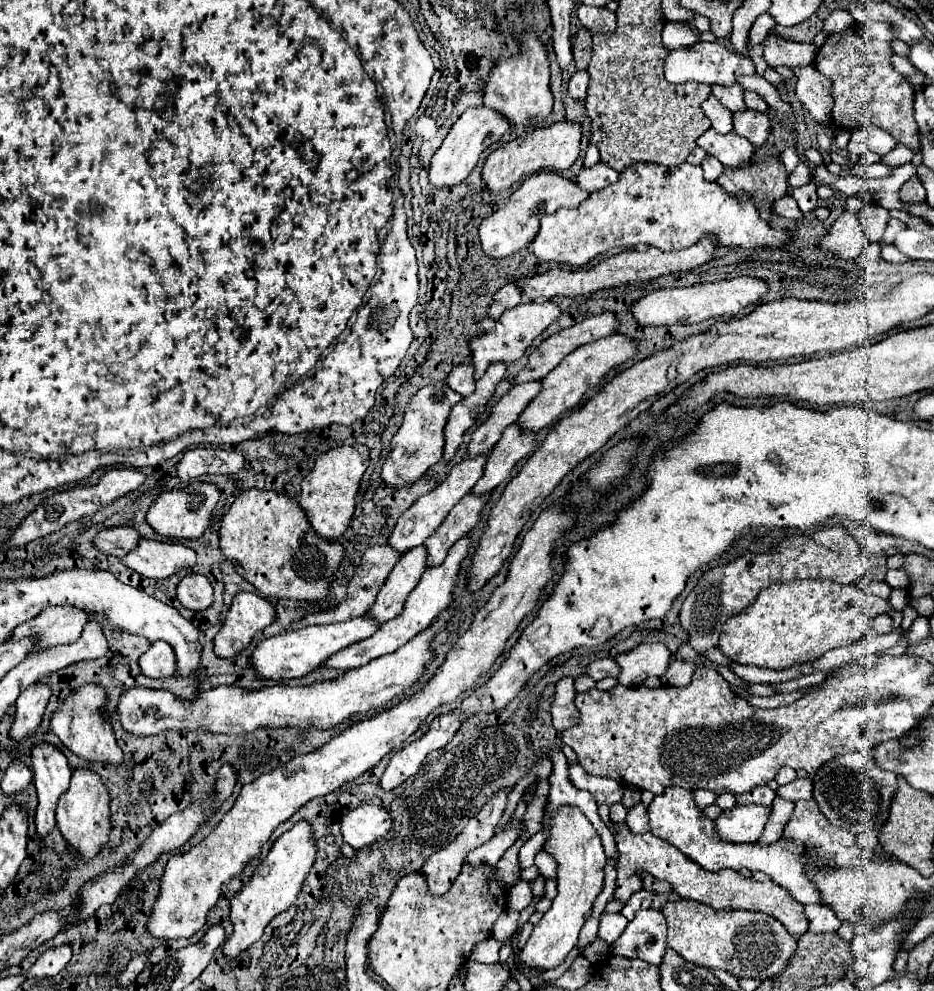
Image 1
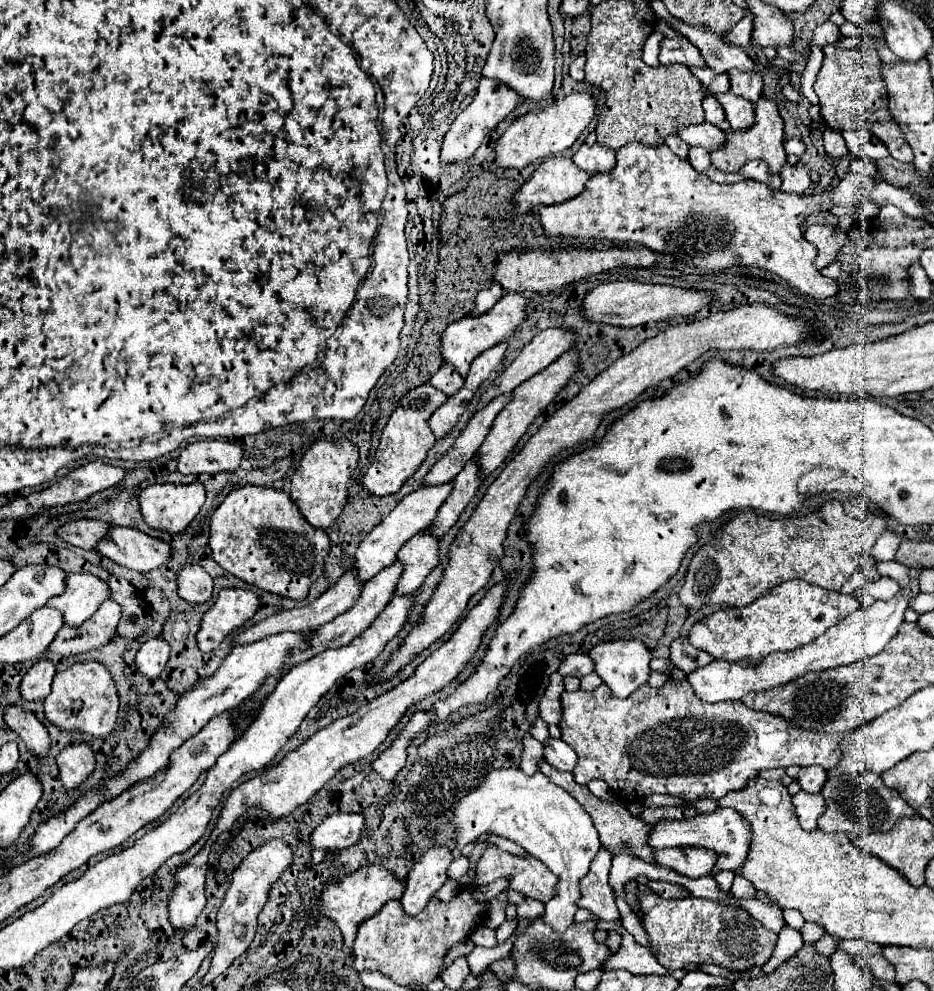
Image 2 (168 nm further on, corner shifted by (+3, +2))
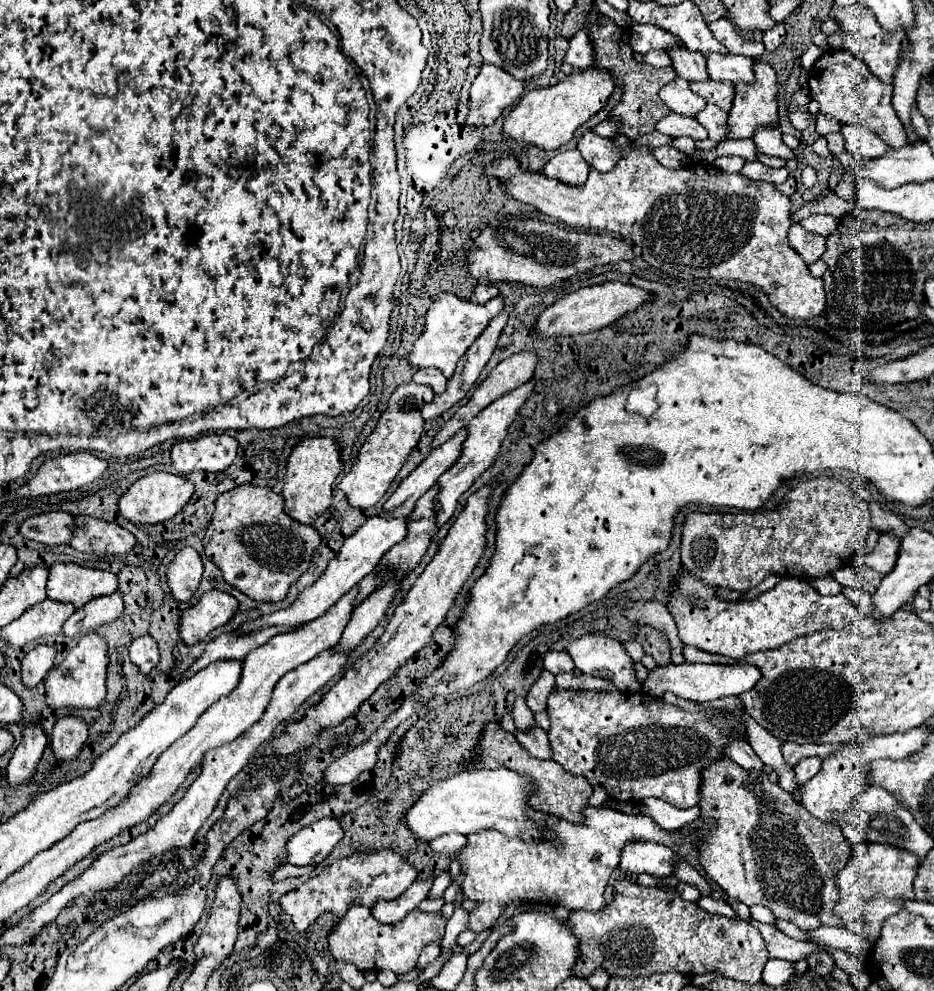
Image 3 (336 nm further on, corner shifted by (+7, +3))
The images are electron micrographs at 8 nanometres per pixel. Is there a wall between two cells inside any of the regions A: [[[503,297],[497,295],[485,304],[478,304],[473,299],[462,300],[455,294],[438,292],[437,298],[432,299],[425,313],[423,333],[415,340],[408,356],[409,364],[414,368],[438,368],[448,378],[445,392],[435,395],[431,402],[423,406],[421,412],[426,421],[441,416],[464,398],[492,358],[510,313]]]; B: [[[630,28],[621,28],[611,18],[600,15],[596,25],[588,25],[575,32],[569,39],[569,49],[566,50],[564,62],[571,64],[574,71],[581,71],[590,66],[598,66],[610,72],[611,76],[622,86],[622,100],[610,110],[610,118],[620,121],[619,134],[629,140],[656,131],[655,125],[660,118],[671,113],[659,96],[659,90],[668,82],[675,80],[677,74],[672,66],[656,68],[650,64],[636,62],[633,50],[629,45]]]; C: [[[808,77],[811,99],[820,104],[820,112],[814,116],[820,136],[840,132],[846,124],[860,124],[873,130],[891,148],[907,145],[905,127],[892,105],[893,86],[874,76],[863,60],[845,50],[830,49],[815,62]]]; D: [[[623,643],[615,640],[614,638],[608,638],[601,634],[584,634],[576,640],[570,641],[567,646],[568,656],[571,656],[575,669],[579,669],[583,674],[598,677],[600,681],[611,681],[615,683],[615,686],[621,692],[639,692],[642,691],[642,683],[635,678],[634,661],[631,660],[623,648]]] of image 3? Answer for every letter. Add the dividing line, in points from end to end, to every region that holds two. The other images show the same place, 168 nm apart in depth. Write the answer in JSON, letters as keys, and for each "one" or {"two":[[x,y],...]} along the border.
{"A":{"two":[[505,306],[462,354],[455,365],[453,374],[448,379]]},"B":{"two":[[587,28],[593,48],[594,64]]},"C":{"two":[[820,111],[838,119],[844,124]]},"D":"one"}

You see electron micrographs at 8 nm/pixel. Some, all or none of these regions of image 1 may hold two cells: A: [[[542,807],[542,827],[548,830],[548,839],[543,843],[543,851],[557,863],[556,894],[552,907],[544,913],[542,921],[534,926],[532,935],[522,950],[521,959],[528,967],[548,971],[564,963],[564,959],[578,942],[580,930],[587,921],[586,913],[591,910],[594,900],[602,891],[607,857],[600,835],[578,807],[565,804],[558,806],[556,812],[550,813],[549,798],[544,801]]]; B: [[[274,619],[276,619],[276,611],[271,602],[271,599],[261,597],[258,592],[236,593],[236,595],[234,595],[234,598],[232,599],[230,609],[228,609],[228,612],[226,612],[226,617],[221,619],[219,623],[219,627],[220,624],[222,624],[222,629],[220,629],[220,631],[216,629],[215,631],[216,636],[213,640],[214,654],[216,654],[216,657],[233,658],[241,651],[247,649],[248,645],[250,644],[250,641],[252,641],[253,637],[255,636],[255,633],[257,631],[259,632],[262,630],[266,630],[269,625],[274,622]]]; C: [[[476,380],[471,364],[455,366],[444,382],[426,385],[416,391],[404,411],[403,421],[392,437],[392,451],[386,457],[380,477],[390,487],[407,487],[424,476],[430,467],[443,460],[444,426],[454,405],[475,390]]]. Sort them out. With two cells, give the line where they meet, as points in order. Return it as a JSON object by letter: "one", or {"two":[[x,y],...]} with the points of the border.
{"A":"one","B":"one","C":{"two":[[442,382],[453,390],[463,397]]}}

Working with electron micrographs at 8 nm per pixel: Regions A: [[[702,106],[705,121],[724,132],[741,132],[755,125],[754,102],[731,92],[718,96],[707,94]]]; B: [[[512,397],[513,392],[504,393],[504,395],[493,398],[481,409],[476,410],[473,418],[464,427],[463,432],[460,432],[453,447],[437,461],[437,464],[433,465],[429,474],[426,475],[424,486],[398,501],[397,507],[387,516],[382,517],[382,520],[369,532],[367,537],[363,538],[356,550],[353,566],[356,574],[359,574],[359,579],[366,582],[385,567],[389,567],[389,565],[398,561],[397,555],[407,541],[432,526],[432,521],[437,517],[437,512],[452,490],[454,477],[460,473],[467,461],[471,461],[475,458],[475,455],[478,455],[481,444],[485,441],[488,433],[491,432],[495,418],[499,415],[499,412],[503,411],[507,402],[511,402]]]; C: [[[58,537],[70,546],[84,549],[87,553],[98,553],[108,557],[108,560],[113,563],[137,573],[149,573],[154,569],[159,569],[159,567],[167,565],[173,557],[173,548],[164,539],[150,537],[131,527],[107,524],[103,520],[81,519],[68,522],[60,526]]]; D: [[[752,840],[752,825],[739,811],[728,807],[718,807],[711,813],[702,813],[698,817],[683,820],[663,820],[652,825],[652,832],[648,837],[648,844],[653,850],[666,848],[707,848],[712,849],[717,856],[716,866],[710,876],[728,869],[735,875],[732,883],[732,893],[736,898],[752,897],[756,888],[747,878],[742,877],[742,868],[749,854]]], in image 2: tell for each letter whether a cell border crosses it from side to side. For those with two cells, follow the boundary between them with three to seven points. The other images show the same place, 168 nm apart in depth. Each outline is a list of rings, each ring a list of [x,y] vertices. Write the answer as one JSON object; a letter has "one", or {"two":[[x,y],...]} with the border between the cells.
{"A":{"two":[[716,96],[724,114],[730,131]]},"B":{"two":[[452,481],[438,483],[424,485]]},"C":{"two":[[114,526],[95,546],[96,552]]},"D":"one"}

